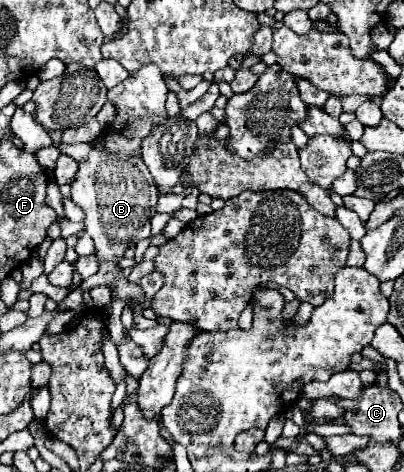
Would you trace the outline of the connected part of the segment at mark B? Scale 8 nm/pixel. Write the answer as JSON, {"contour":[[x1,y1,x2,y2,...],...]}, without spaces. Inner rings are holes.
{"contour":[[99,139,91,141,89,159,79,165,79,171,71,185,71,199,85,213,85,231,95,243,95,257,99,261,99,271,69,293,58,307,83,312,86,309,83,292,97,285,107,285,115,293,115,297,121,299,131,309,133,305,143,307,145,305,143,289,121,277,119,261,123,259,123,253,131,241,136,244,151,235,151,217,155,215,157,197,159,197,157,185,141,157,105,153,99,149,101,145,97,141]]}

